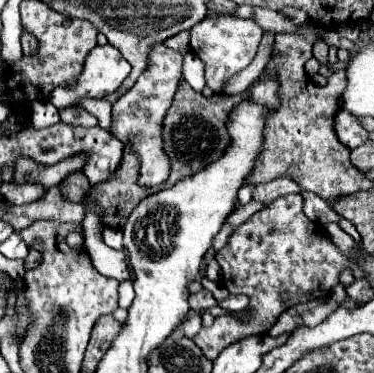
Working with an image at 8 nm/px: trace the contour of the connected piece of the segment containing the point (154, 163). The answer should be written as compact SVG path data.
M163 42L153 44L147 56L149 62L147 72L143 72L137 78L135 86L113 104L113 134L123 144L127 142L133 144L133 150L141 160L139 184L143 186L159 186L169 178L171 172L169 158L163 152L163 144L161 144L161 122L181 82L181 58L183 56L179 52L167 48Z

